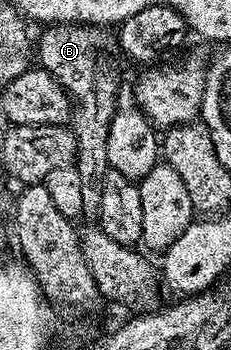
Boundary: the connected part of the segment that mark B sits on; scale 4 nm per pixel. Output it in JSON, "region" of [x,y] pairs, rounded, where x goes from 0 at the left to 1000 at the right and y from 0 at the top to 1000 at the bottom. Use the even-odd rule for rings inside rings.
{"region":[[[320,66],[307,71],[221,71],[173,86],[177,109],[152,117],[152,163],[169,171],[173,194],[208,203],[225,220],[260,234],[264,246],[299,263],[303,280],[325,291],[307,311],[307,366],[333,391],[333,457],[325,463],[342,489],[342,511],[359,531],[359,611],[372,623],[433,623],[437,571],[446,569],[446,523],[455,497],[472,491],[472,457],[463,454],[463,386],[472,354],[489,331],[515,320],[506,300],[506,220],[489,197],[437,166],[437,149],[481,129],[472,106],[433,71],[359,71]]]}

